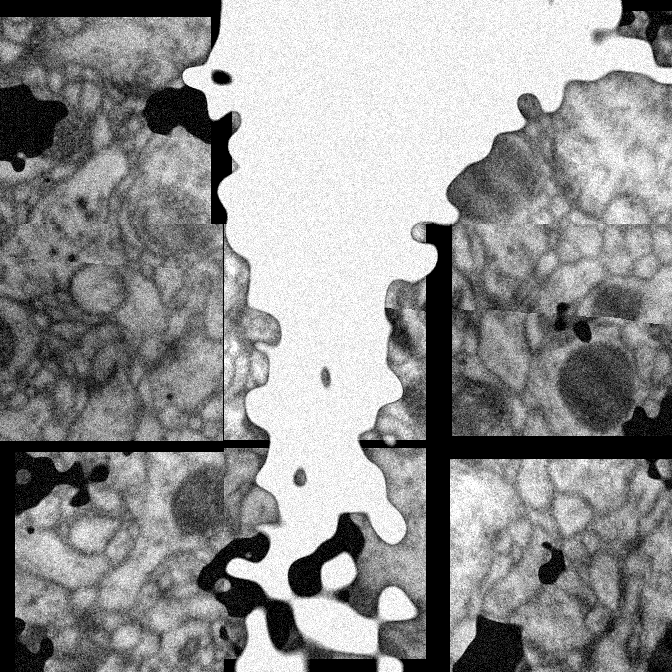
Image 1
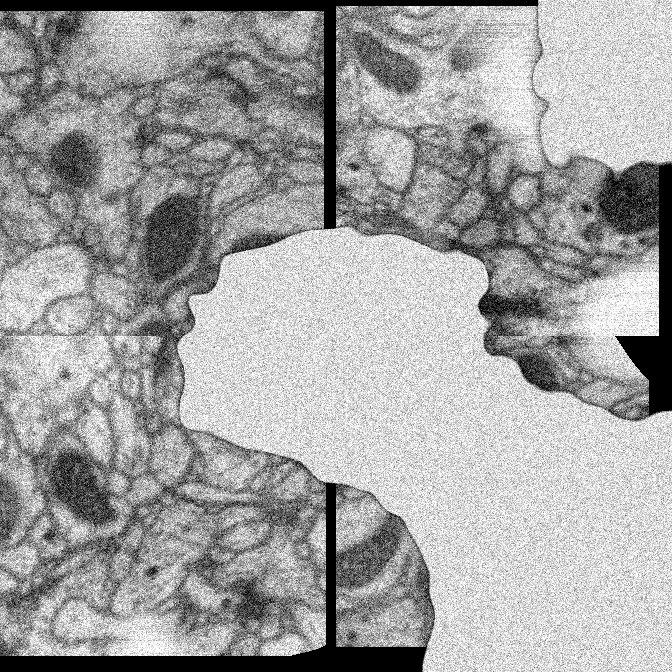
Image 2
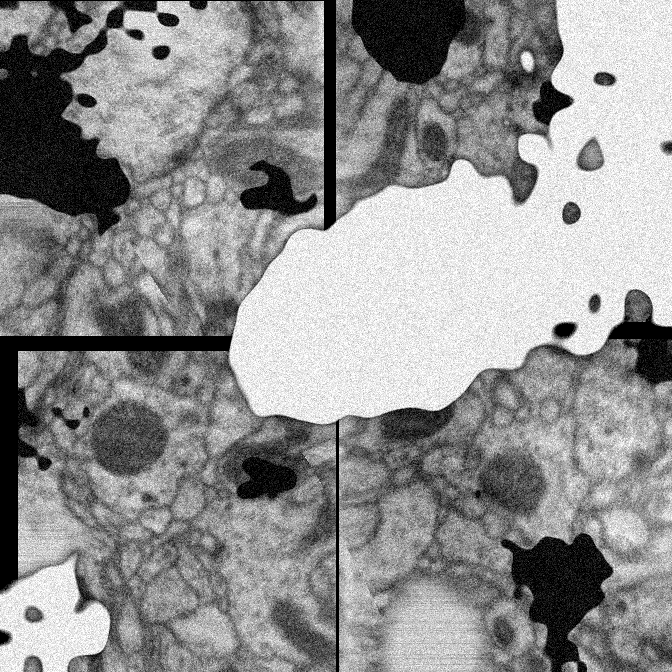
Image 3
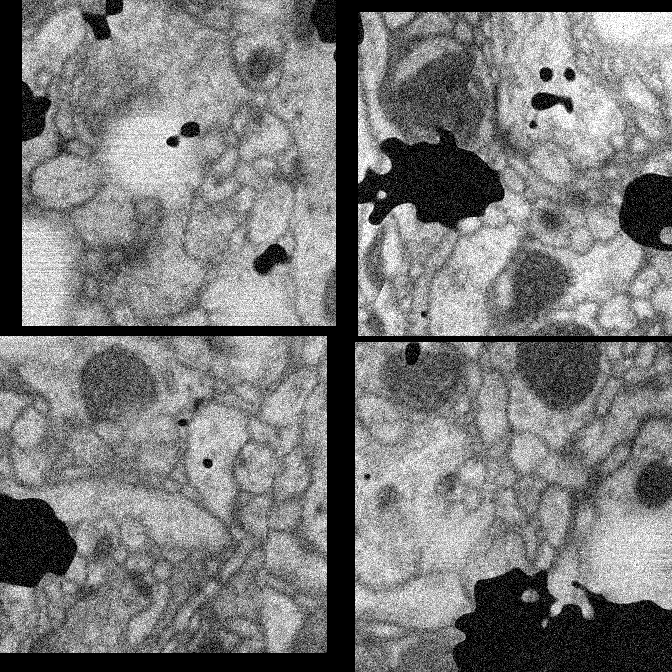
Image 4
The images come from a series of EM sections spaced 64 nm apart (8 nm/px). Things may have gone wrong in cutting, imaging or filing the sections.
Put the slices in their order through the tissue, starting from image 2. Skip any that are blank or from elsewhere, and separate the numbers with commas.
2, 3, 1, 4

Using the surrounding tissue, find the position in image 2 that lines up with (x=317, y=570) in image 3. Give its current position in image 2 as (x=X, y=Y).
(x=439, y=42)

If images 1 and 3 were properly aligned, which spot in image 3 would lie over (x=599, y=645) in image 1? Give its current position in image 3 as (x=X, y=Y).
(x=138, y=607)

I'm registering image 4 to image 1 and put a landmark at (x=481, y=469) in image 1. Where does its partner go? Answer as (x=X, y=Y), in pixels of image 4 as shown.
(x=437, y=418)

